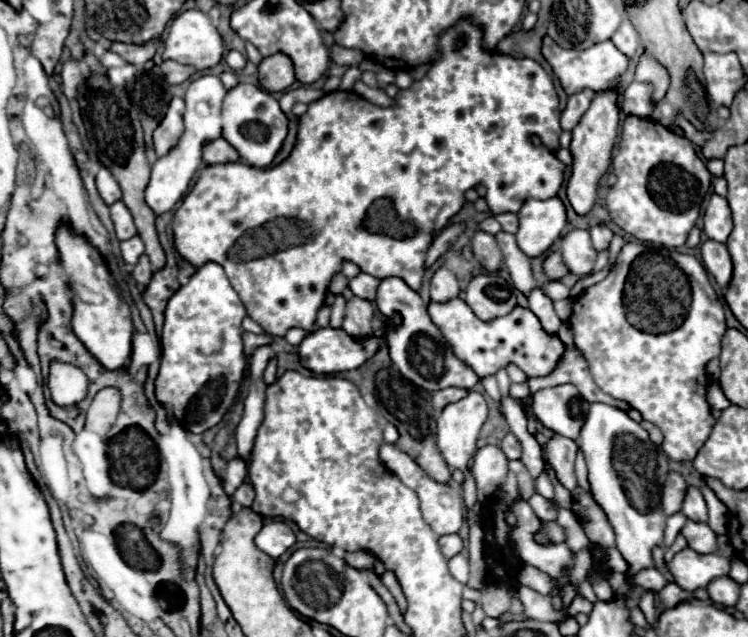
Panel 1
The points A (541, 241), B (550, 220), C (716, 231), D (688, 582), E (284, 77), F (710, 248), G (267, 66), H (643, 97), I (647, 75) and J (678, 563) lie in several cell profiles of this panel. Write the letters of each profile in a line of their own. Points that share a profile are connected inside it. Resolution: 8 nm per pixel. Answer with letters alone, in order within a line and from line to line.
A B
C
D J
E G
F
H
I

